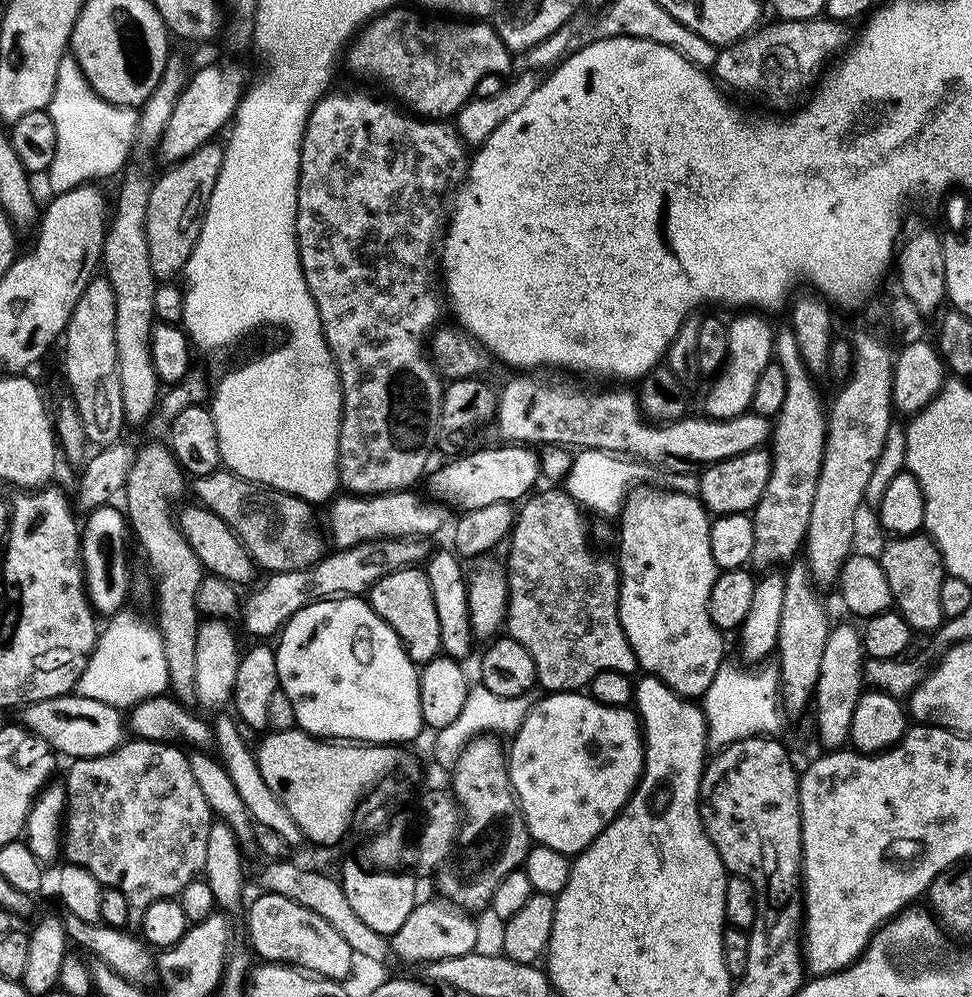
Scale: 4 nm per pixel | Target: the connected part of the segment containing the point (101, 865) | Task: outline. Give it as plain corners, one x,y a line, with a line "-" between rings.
130,738
105,756
73,759
68,777
62,780
67,792
66,815
62,821
63,859
90,870
103,887
122,890
136,914
159,900
179,897
180,891
204,871
206,840
214,813
190,771
185,749
176,747
180,746
162,740

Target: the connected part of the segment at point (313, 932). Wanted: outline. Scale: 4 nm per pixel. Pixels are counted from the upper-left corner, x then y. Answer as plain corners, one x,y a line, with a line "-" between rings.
273,892
260,894
252,905
247,905
247,910
248,940
261,961
290,964
326,980
347,981
352,972
354,953
346,938
342,938
330,922
306,910
306,906
298,906
298,902

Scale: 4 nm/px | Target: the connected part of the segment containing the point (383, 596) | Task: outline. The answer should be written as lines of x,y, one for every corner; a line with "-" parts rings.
423,567
399,568
386,574
386,578
378,578
378,582
374,582
374,586
366,593
366,599
378,614
378,618
382,618
382,622
386,622
386,626
390,626
390,630
394,630
394,634
398,634
406,654
416,665
423,666
430,663
436,656
441,655
442,633
438,626
438,613
434,606
430,582
426,578

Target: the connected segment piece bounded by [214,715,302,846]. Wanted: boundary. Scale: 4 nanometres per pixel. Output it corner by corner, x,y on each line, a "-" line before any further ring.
231,715
229,716
220,716
214,720
214,748
218,753
220,763
230,774
230,782
234,782
239,797
242,798
246,810
255,823
270,826
284,839
285,845
292,846
292,844
301,843
299,826
294,822
294,818
290,818
286,806
282,806
282,802
278,798
274,798
274,790
270,790
270,786
266,786
266,781
262,779
262,774
258,770
255,751
251,747
248,749
241,725

